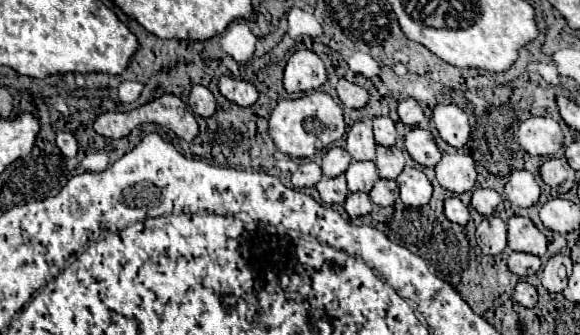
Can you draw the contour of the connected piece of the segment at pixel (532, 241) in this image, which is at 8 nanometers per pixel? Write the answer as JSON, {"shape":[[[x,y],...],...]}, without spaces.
{"shape":[[[513,217],[509,219],[509,235],[507,245],[513,251],[531,253],[537,257],[543,257],[547,253],[547,239],[545,235],[531,223],[527,217]]]}

